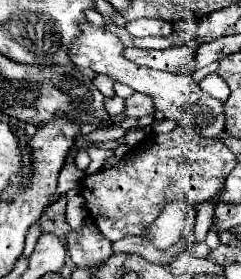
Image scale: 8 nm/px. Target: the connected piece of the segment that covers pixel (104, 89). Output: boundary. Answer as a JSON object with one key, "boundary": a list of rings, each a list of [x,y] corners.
{"boundary":[[[96,75],[92,81],[94,81],[96,89],[98,89],[104,97],[116,97],[116,93],[114,93],[114,81],[112,81],[108,75]]]}

